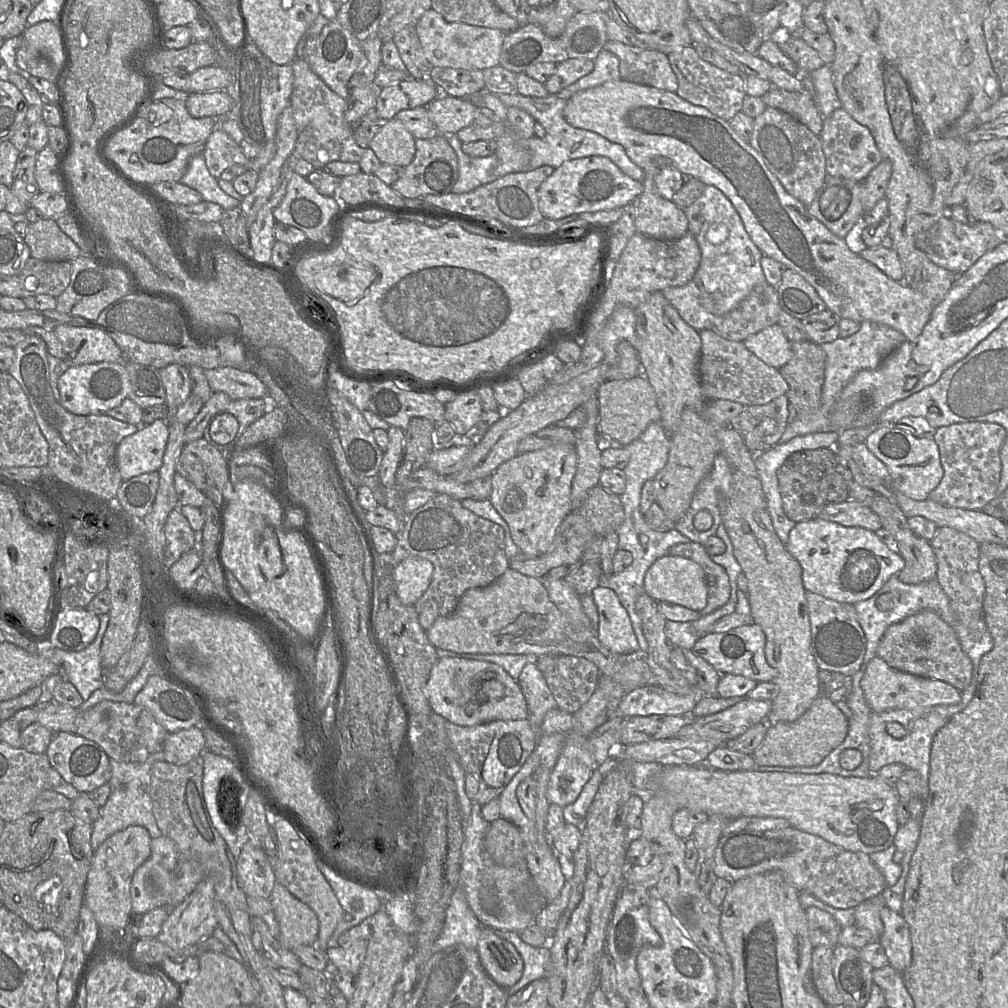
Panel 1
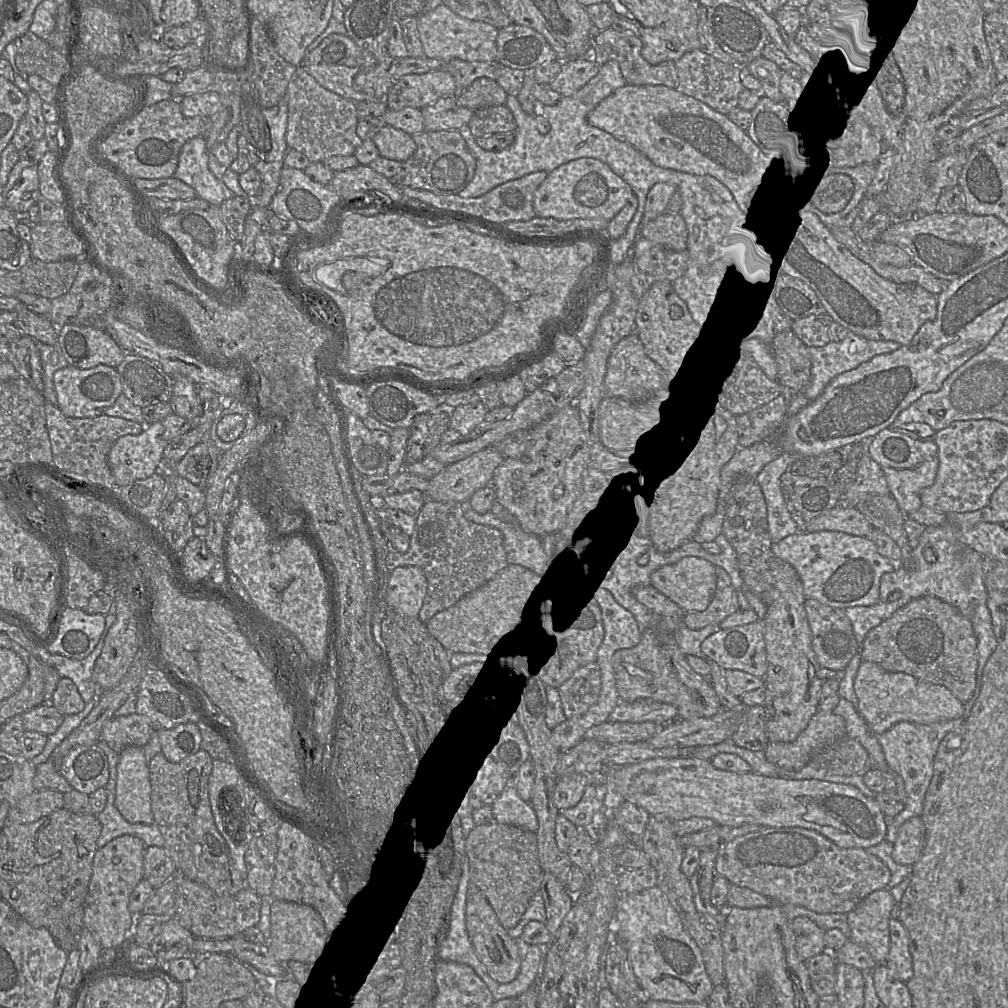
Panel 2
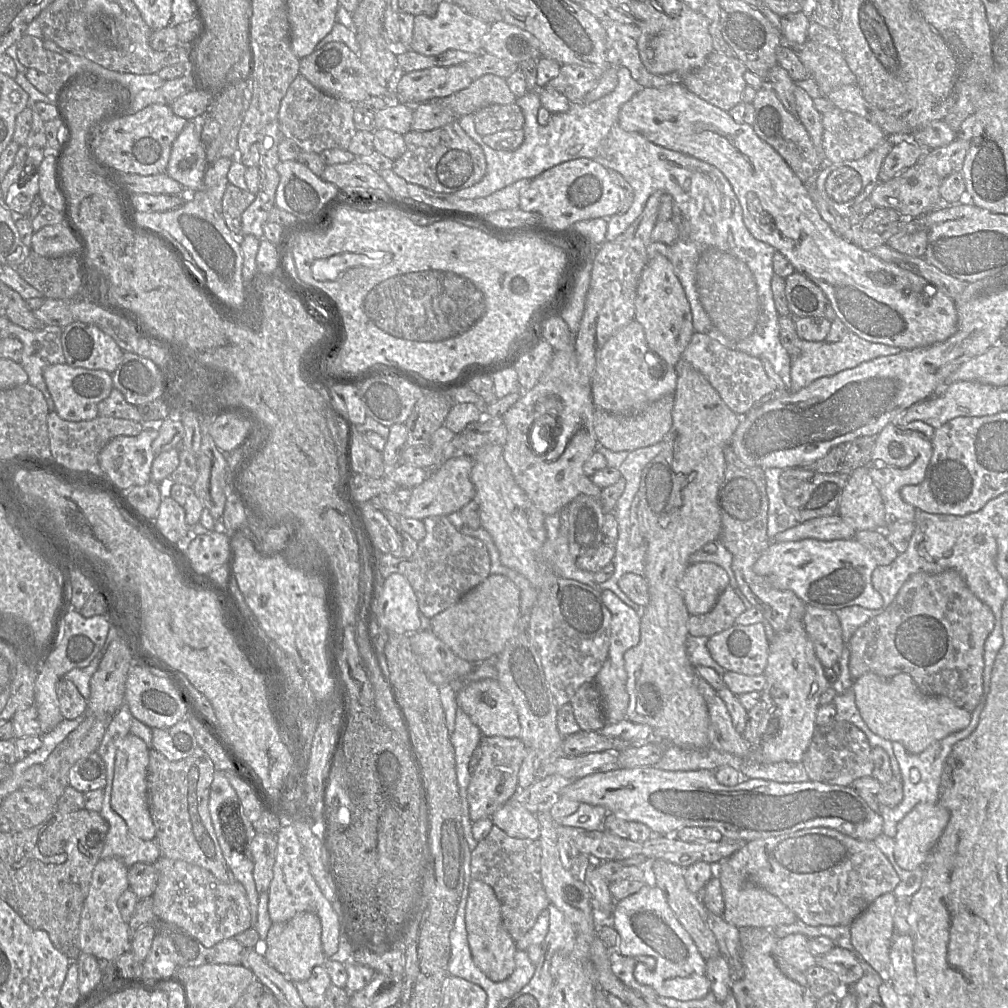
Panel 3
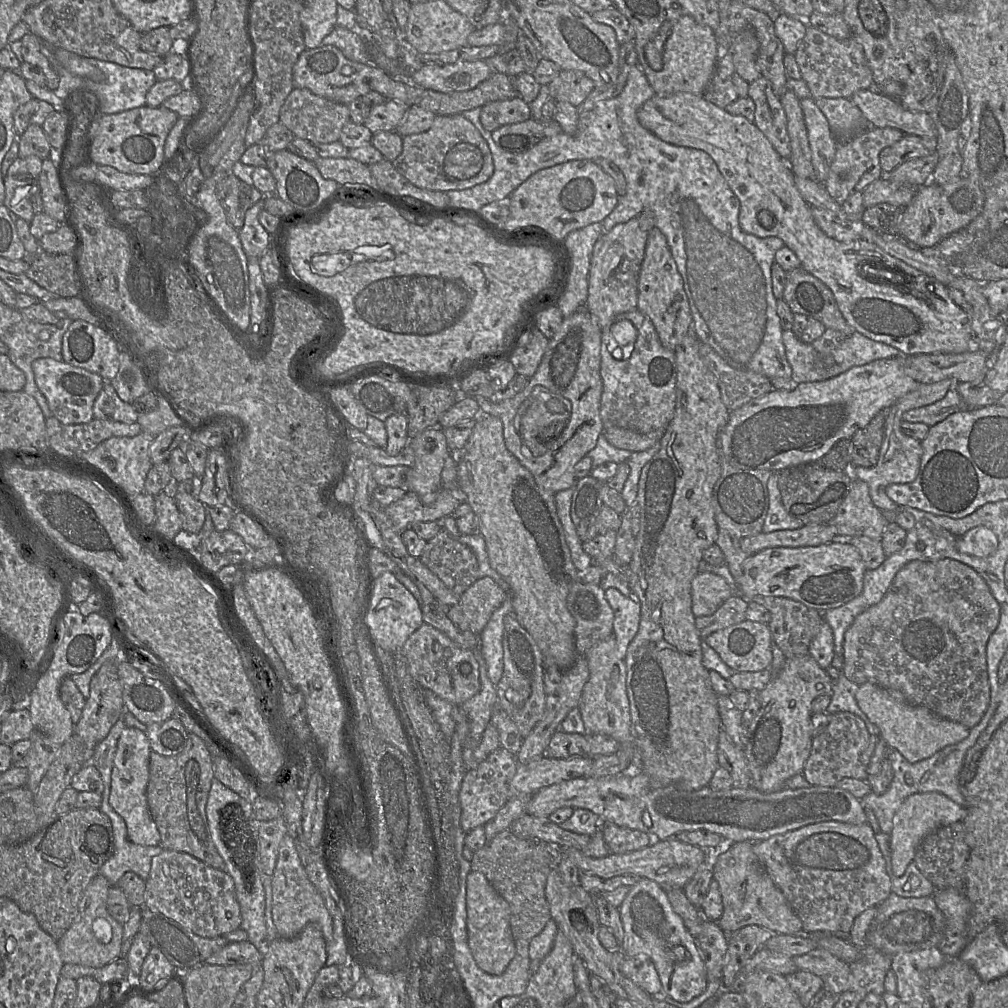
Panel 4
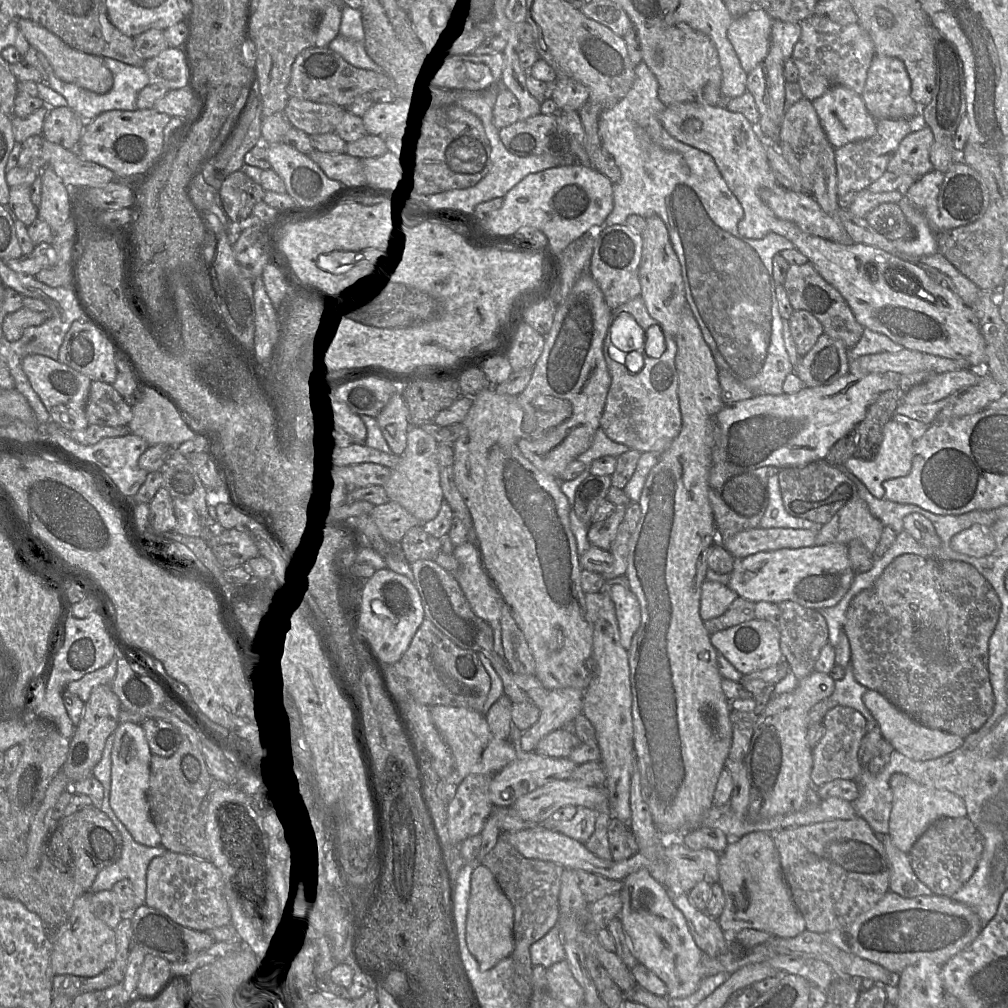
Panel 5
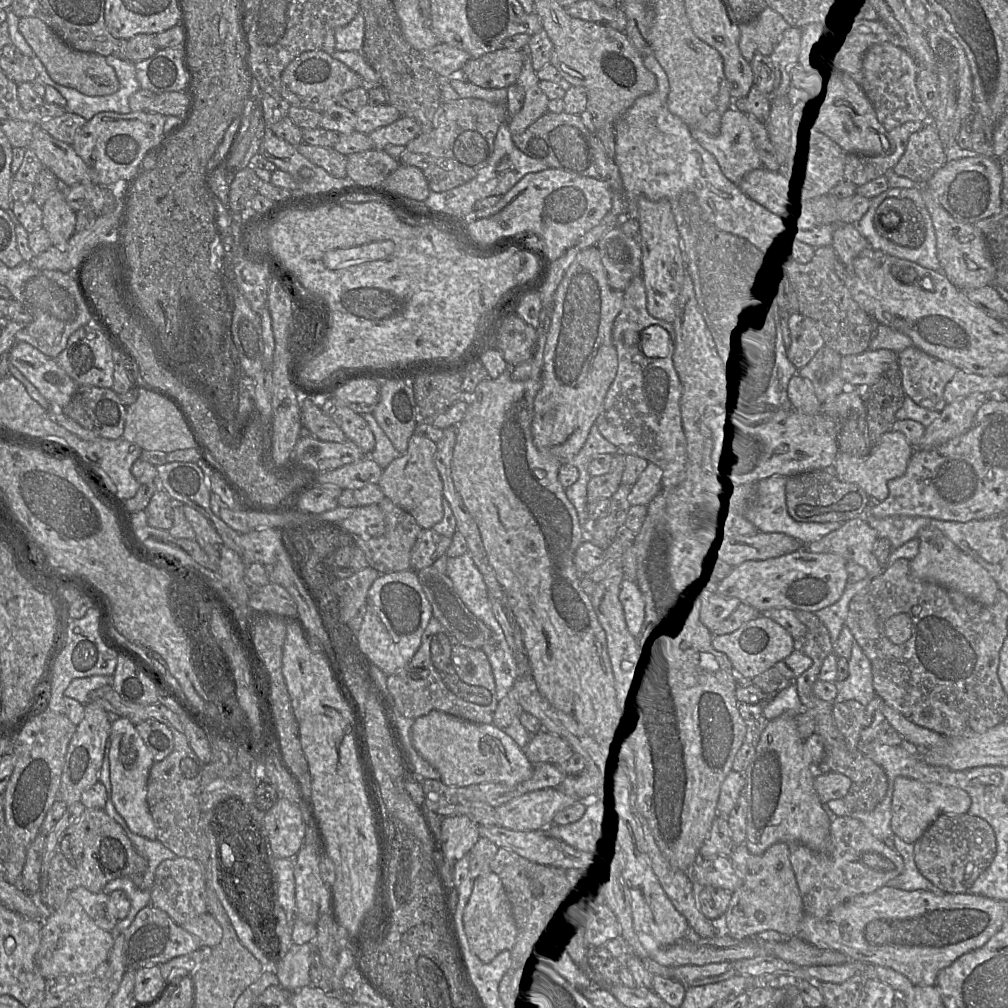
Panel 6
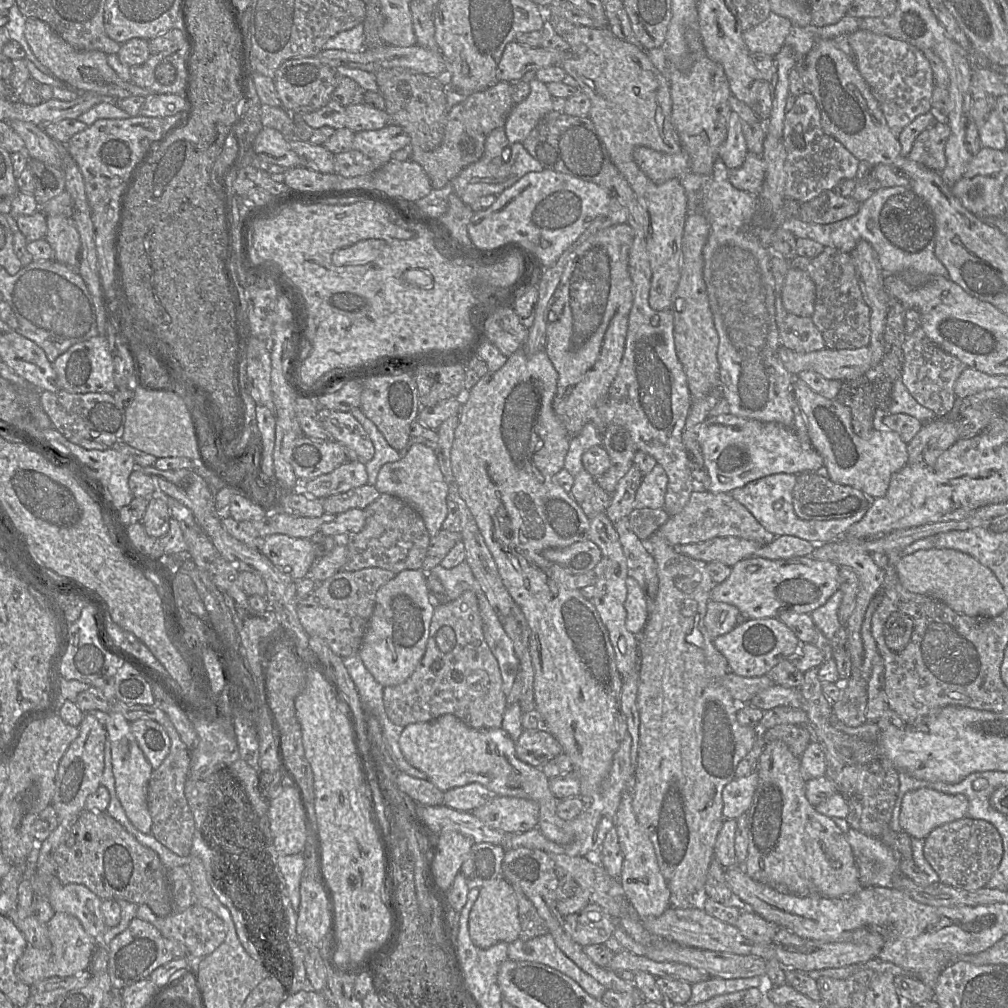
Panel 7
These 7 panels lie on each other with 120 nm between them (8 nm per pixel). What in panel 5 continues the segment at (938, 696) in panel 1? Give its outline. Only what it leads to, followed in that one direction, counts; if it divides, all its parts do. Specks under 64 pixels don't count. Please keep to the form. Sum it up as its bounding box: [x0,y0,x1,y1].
[863,689,964,761]

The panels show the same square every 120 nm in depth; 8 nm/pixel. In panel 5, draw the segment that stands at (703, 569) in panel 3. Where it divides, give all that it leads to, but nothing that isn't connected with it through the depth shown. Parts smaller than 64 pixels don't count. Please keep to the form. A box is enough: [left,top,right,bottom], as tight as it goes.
[700,580,738,622]

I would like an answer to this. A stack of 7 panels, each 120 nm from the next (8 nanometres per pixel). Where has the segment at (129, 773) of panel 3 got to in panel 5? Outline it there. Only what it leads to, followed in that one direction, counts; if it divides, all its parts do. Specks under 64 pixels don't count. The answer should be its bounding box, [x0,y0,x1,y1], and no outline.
[110,722,161,847]

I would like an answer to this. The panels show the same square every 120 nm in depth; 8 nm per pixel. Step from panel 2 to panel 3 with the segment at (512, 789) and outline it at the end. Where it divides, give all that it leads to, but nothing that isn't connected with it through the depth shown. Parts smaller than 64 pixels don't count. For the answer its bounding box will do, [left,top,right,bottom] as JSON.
[491,799,539,840]

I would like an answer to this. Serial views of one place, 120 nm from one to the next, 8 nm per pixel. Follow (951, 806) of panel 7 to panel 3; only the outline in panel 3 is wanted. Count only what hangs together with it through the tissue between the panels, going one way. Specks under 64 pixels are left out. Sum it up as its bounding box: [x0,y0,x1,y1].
[894,803,949,870]

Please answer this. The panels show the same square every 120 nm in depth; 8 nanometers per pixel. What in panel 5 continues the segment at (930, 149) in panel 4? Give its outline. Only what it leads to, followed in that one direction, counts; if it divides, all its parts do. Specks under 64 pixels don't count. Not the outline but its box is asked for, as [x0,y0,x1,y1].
[887,123,934,181]

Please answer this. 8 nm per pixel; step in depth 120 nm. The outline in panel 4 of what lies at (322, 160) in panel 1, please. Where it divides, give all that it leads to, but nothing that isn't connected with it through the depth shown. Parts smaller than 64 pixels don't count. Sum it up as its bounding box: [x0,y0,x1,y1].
[279,88,350,144]

